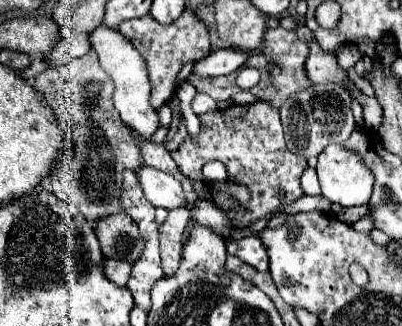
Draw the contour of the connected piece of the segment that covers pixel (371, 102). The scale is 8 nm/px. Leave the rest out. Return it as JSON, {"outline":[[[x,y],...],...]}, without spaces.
{"outline":[[[351,87],[349,89],[351,97],[357,97],[361,101],[361,107],[363,107],[363,117],[365,117],[365,125],[371,129],[371,131],[377,131],[379,125],[383,123],[383,111],[379,109],[379,103],[375,97],[367,97],[367,95],[361,95],[357,87]]]}

